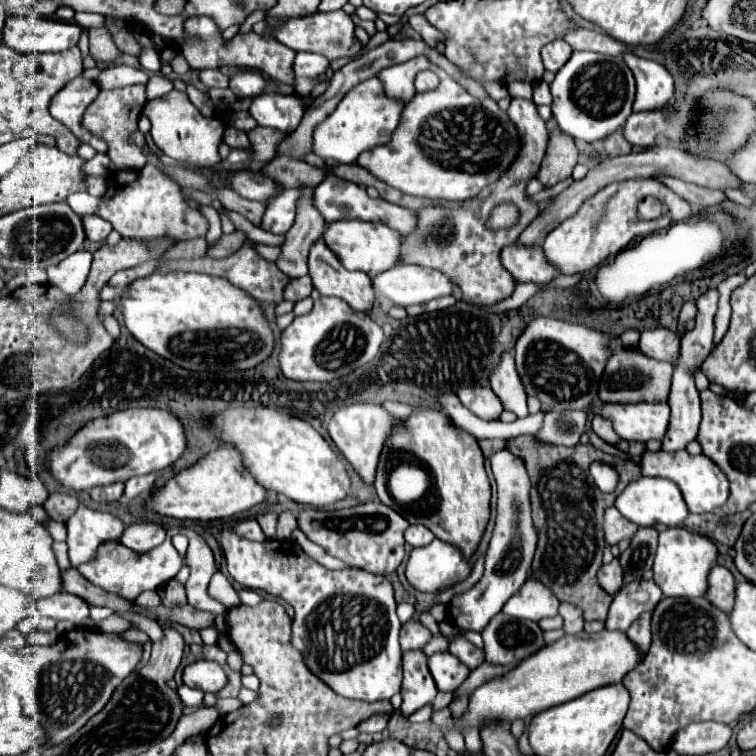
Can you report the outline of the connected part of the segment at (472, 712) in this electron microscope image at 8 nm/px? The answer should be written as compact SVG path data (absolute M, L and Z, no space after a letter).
M605 631L603 637L595 639L585 635L565 635L521 661L509 673L479 685L469 695L467 711L461 717L453 717L453 727L459 733L469 727L481 731L491 723L513 723L517 719L533 717L549 707L577 699L591 689L619 683L639 661L639 651L621 631Z

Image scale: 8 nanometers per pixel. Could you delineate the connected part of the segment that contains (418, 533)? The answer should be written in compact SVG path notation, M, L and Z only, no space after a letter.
M411 525L407 531L405 531L405 541L413 547L423 547L423 545L429 545L431 541L435 539L435 535L423 527L423 525Z

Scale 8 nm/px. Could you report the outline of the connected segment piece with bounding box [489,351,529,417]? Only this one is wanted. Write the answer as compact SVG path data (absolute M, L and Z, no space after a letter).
M511 351L501 355L497 367L493 369L493 373L489 377L489 383L491 383L491 389L501 399L501 403L505 405L507 411L513 411L517 417L529 415L527 395L525 395L525 389L521 385L519 375L517 375L515 359L513 359Z

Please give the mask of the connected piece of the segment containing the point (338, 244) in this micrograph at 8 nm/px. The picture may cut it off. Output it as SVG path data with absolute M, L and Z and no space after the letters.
M339 221L327 225L327 231L323 235L327 247L335 251L341 259L341 263L347 269L363 271L369 277L377 275L379 271L385 271L387 267L395 267L401 263L401 235L399 231L383 225L383 223L369 223L369 221Z

